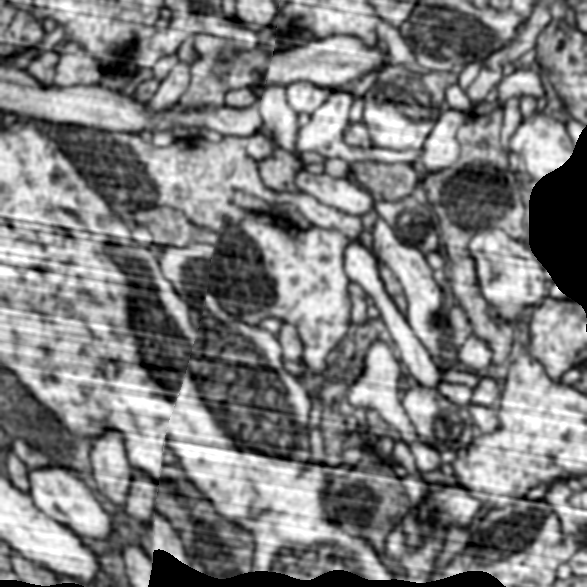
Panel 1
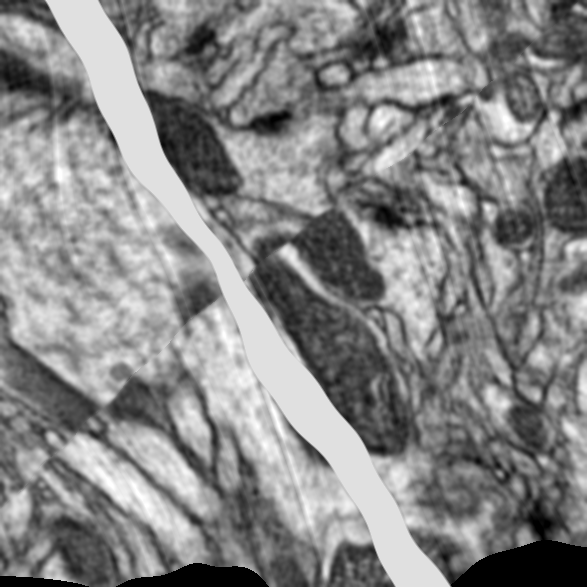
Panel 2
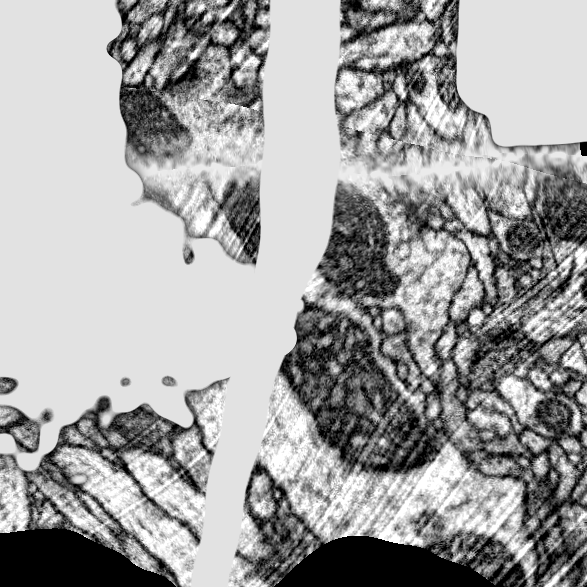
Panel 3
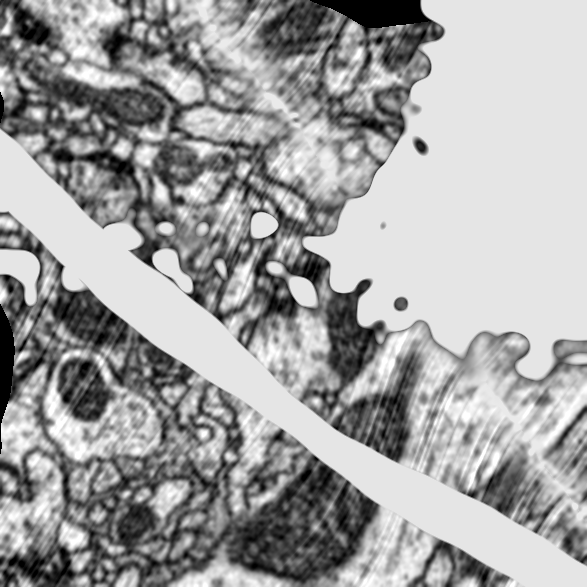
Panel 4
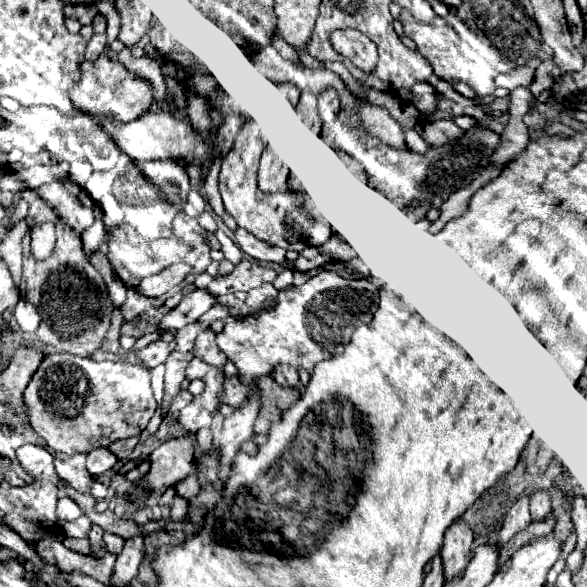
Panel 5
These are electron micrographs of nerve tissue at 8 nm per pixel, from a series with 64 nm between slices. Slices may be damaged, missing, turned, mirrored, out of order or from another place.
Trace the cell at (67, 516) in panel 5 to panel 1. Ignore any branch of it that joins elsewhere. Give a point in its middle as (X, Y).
(487, 421)

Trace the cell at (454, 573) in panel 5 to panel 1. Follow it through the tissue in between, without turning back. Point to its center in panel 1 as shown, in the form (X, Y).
(111, 468)

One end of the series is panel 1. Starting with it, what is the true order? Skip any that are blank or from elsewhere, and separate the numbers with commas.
1, 2, 3, 4, 5

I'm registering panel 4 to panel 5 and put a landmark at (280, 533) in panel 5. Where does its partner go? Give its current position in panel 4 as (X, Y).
(279, 555)

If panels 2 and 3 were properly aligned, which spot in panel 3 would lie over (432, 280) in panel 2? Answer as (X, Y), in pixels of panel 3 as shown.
(448, 284)

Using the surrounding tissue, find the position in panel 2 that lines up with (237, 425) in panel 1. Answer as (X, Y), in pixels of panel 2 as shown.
(345, 408)

